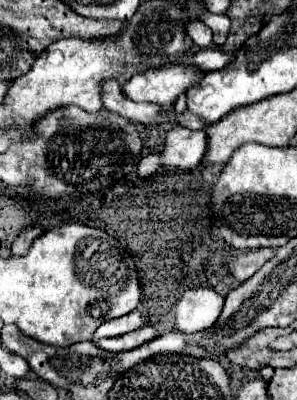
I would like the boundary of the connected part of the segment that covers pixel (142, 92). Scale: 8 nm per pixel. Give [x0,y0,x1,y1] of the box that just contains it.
[122,64,204,108]

